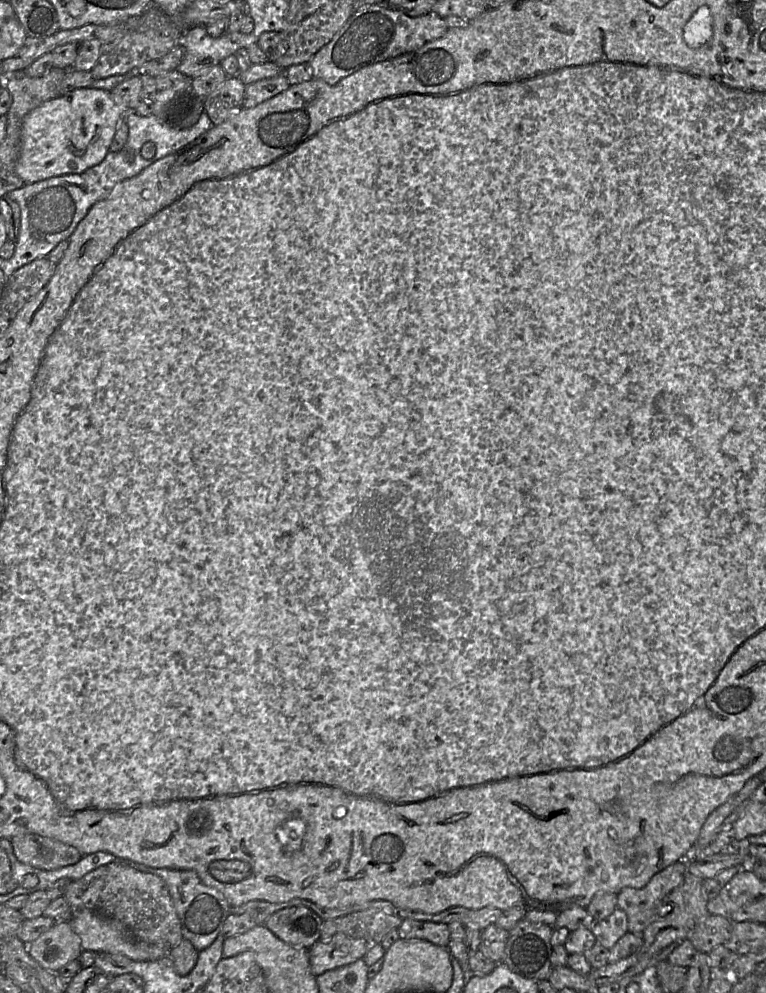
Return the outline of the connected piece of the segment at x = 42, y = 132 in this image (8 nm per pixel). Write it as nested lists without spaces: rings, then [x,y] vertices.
[[[95,88],[75,89],[67,94],[46,101],[26,115],[22,122],[20,153],[16,174],[26,184],[32,184],[55,176],[80,174],[101,163],[110,151],[118,123],[128,109],[115,102],[110,91]]]

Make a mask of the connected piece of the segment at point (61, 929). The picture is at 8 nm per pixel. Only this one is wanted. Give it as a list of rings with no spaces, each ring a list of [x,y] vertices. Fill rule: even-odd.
[[[57,922],[52,926],[48,931],[41,934],[37,939],[32,941],[27,946],[27,951],[30,956],[44,969],[54,972],[57,976],[57,970],[63,965],[67,964],[70,961],[78,960],[83,949],[81,947],[80,937],[72,930],[69,922]]]

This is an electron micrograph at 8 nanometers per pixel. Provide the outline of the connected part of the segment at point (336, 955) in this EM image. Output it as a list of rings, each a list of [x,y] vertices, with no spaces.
[[[337,933],[330,939],[318,940],[309,949],[312,974],[316,977],[326,971],[354,963],[367,953],[371,941],[351,938]]]

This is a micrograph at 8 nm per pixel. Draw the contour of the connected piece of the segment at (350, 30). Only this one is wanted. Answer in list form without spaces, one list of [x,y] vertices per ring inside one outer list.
[[[377,4],[364,5],[354,11],[330,42],[311,58],[309,66],[312,69],[313,78],[321,79],[329,85],[336,85],[342,78],[365,66],[418,50],[426,43],[441,38],[447,30],[445,20],[433,12],[418,17],[409,17],[401,11],[386,9]]]

